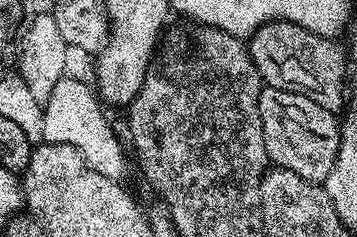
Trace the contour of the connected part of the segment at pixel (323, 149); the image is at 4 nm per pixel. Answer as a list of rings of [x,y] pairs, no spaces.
[[[265,86],[259,96],[259,120],[263,124],[263,144],[274,167],[295,172],[308,182],[324,183],[335,164],[341,139],[341,123],[334,111],[307,100],[307,96]]]

